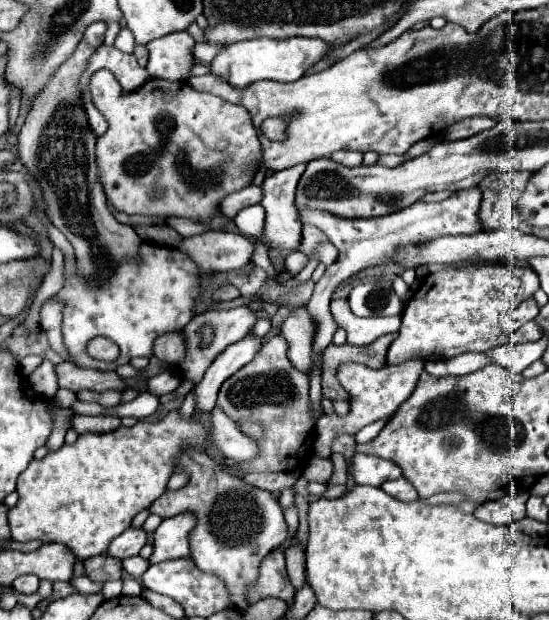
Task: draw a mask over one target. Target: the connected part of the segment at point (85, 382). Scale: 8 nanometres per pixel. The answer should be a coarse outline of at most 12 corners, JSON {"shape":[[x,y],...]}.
{"shape":[[71,362],[57,366],[59,388],[123,392],[115,372],[81,370]]}

